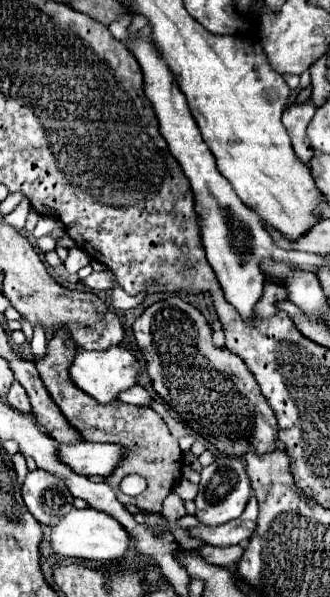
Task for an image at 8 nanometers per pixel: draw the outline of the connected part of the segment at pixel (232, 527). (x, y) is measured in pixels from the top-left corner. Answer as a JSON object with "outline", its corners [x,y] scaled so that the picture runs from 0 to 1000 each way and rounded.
{"outline":[[[764,829],[733,866],[691,873],[685,879],[661,879],[648,886],[618,883],[618,879],[576,883],[576,899],[594,899],[655,916],[697,916],[697,913],[727,913],[727,910],[739,913],[776,886],[776,866],[782,866],[782,843],[776,843],[776,832]]]}

